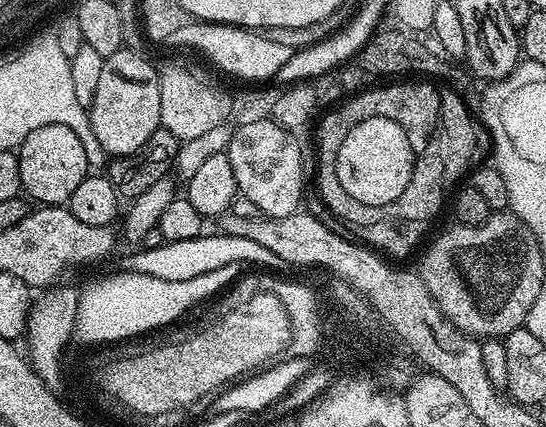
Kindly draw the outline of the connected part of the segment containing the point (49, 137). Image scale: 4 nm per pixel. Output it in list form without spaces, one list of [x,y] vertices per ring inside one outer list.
[[[51,124],[38,126],[38,130],[26,134],[18,149],[18,174],[23,195],[29,201],[37,200],[35,203],[40,206],[64,206],[78,182],[90,175],[90,169],[78,134],[70,126]]]

